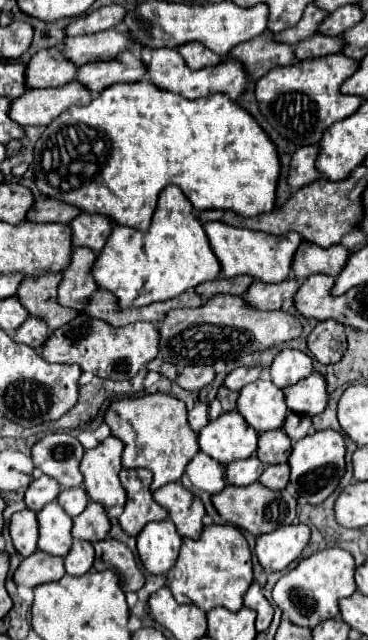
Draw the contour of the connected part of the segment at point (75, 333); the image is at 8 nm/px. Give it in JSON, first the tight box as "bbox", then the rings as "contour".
{"bbox":[41,315,159,379],"contour":[[[77,315],[65,327],[53,331],[43,345],[41,357],[49,363],[77,363],[81,371],[91,371],[95,377],[101,379],[133,379],[137,371],[155,359],[159,353],[159,333],[153,323],[133,323],[127,327],[111,327],[99,319]]]}

